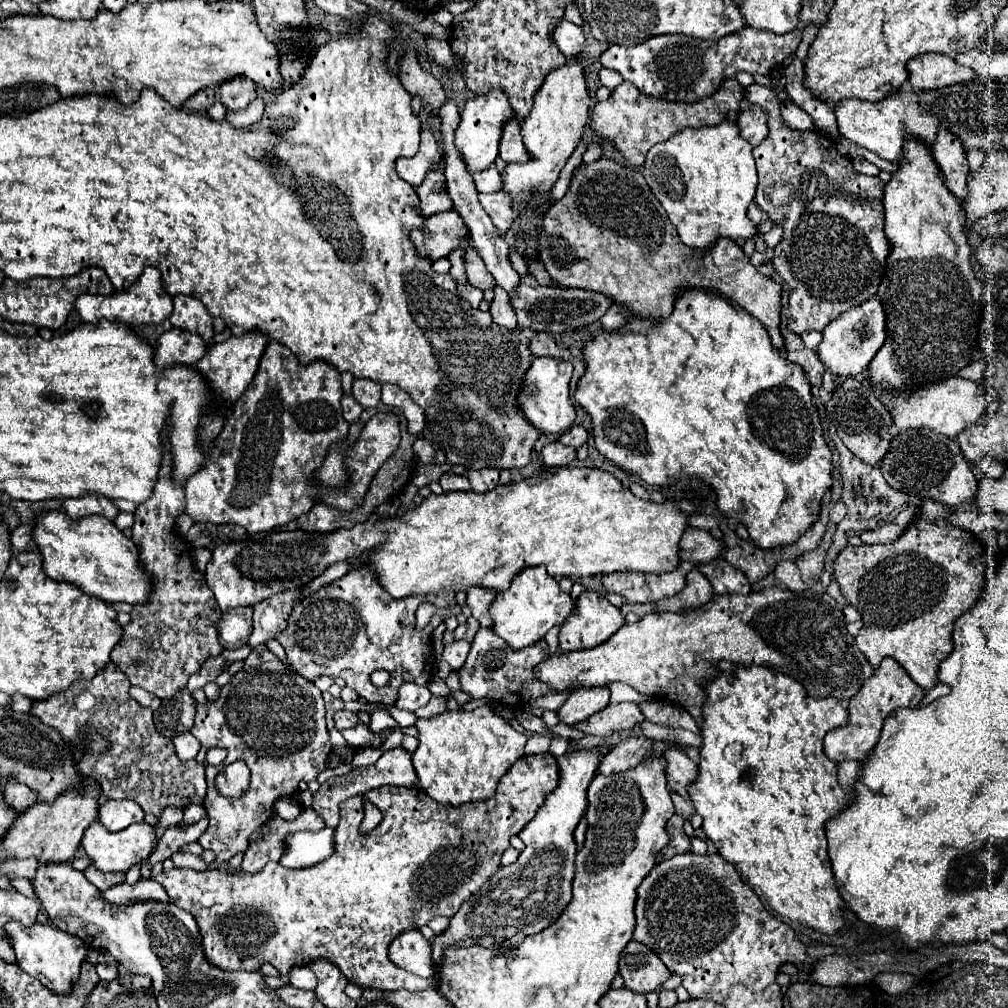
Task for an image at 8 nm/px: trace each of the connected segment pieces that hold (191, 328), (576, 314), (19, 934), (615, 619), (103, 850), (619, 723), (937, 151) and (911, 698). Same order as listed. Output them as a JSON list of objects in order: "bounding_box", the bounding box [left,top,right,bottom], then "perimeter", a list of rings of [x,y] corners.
[{"bounding_box":[171,294,213,346],"perimeter":[[[179,294],[177,298],[173,298],[173,314],[171,314],[171,324],[175,328],[187,330],[191,334],[199,334],[207,346],[213,344],[213,322],[209,312],[205,310],[205,306],[201,306],[201,302],[197,302],[197,298],[193,296],[183,296]]]},{"bounding_box":[509,274,613,332],"perimeter":[[[531,274],[519,280],[517,292],[509,292],[509,302],[517,314],[519,328],[541,330],[541,332],[567,332],[573,328],[589,326],[595,320],[599,320],[607,312],[607,308],[613,304],[611,298],[597,292],[585,292],[577,288],[559,290],[559,288],[541,286]]]},{"bounding_box":[5,922,87,994],"perimeter":[[[7,922],[5,934],[15,952],[17,966],[23,972],[37,978],[43,986],[47,986],[55,994],[63,994],[71,990],[73,982],[77,982],[79,978],[79,968],[87,954],[87,946],[85,942],[81,942],[81,938],[65,934],[53,924],[39,924],[39,922],[35,922],[33,926],[21,926],[19,922]]]},{"bounding_box":[559,590,623,652],"perimeter":[[[585,590],[577,598],[577,608],[559,630],[561,652],[595,648],[623,626],[621,610],[603,592]]]},{"bounding_box":[81,822,155,872],"perimeter":[[[93,822],[93,826],[87,828],[81,846],[85,848],[87,856],[93,860],[93,866],[97,866],[103,872],[127,872],[131,866],[143,862],[149,858],[155,846],[155,828],[149,826],[147,822],[137,822],[131,824],[129,828],[121,832],[109,832],[103,824]]]},{"bounding_box":[575,702,645,738],"perimeter":[[[621,702],[621,704],[609,704],[605,710],[593,714],[591,718],[577,722],[575,728],[593,734],[593,736],[603,736],[609,738],[625,728],[633,728],[645,720],[641,708],[633,702]]]},{"bounding_box":[931,126,969,200],"perimeter":[[[941,126],[941,130],[937,130],[931,152],[945,176],[945,186],[949,188],[949,192],[955,194],[959,200],[965,200],[969,166],[961,140]]]},{"bounding_box":[825,658,925,762],"perimeter":[[[885,658],[881,662],[881,666],[875,670],[875,674],[851,698],[851,702],[849,702],[849,724],[839,728],[839,730],[831,730],[825,736],[825,754],[835,762],[843,762],[843,760],[865,762],[865,758],[871,754],[871,750],[879,742],[885,718],[895,708],[919,706],[923,696],[925,696],[925,690],[921,690],[911,680],[911,676],[903,670],[903,666],[899,666],[899,662],[893,658]]]}]

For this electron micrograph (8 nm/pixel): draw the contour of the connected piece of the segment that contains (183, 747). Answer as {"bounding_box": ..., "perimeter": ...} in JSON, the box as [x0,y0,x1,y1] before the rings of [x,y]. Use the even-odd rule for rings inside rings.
{"bounding_box":[173,734,201,760],"perimeter":[[[179,734],[179,736],[175,736],[173,744],[175,744],[177,756],[179,756],[181,760],[191,760],[191,758],[195,758],[197,752],[199,752],[199,748],[201,748],[201,746],[199,746],[199,740],[197,740],[193,734]]]}

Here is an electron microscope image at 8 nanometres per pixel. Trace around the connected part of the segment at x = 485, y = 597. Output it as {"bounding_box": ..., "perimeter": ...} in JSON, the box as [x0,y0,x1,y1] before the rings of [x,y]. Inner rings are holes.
{"bounding_box":[467,586,495,628],"perimeter":[[[479,586],[467,590],[467,606],[473,610],[473,616],[481,622],[481,626],[491,628],[493,620],[489,614],[489,606],[495,600],[495,590],[479,590]]]}

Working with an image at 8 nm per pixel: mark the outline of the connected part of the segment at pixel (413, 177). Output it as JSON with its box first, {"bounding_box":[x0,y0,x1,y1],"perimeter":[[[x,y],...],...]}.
{"bounding_box":[397,130,441,186],"perimeter":[[[423,130],[417,154],[413,158],[399,158],[397,172],[411,186],[419,186],[425,180],[425,176],[439,164],[439,160],[441,160],[441,152],[433,132]]]}

